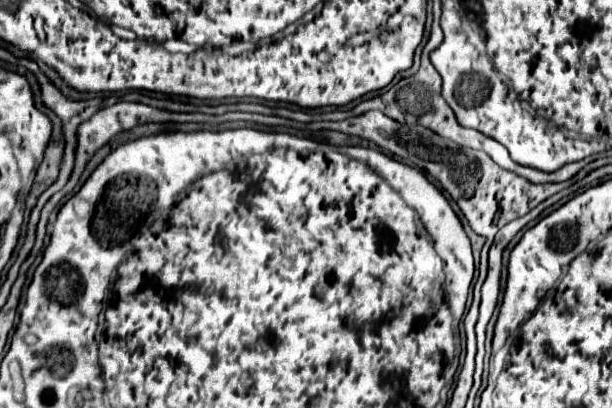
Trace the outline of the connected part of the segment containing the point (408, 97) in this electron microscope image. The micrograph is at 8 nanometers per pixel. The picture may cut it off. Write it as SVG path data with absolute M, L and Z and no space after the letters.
M423 51L423 57L421 57L421 69L419 69L419 73L417 75L413 75L413 77L407 77L407 79L403 79L403 81L399 81L393 89L389 89L387 93L383 93L383 95L379 95L379 97L373 97L373 99L369 99L369 101L363 101L363 103L359 103L357 107L353 107L353 109L337 109L335 111L330 112L322 112L322 113L308 113L303 109L299 110L292 110L287 107L271 108L262 103L244 103L238 102L234 104L219 104L215 106L205 106L200 105L199 110L193 110L193 105L191 103L185 103L177 100L169 99L157 99L148 96L147 94L141 94L139 92L130 92L121 98L122 101L128 102L141 102L143 104L152 106L158 109L169 110L173 112L192 112L192 111L199 111L209 115L222 115L226 112L232 111L241 111L241 112L251 112L251 113L267 113L267 115L279 115L279 117L287 117L287 119L295 119L295 121L299 121L302 123L310 123L314 121L341 121L345 120L349 117L357 117L357 115L363 115L365 111L371 111L371 109L379 109L381 113L385 113L385 115L389 115L393 121L399 121L399 123L411 123L411 119L417 119L417 123L419 125L423 125L423 127L429 127L433 133L437 133L437 135L441 135L441 137L445 137L445 139L451 139L451 141L455 141L457 145L461 145L461 147L471 147L471 149L481 149L481 151L485 151L499 167L503 167L503 169L509 169L509 171L513 171L513 173L517 173L517 175L521 175L521 177L527 177L529 181L533 181L533 183L561 183L561 181L567 181L567 179L571 179L573 175L577 175L577 171L579 169L583 169L587 163L591 163L593 161L593 157L587 157L587 159L583 159L583 161L577 161L577 163L569 163L569 165L565 165L565 167L561 167L561 169L557 169L557 171L553 171L553 173L543 173L543 171L535 171L533 167L523 167L523 165L519 165L519 163L515 163L511 157L509 157L509 153L507 153L507 149L499 143L499 141L495 141L495 139L491 139L491 137L487 137L487 135L483 135L483 133L479 133L479 131L475 131L475 129L465 129L465 127L461 127L459 123L457 123L457 119L455 119L455 115L453 115L453 109L445 103L445 99L443 99L443 95L441 95L441 75L437 73L437 69L431 65L431 61L429 61L429 53L427 51Z

